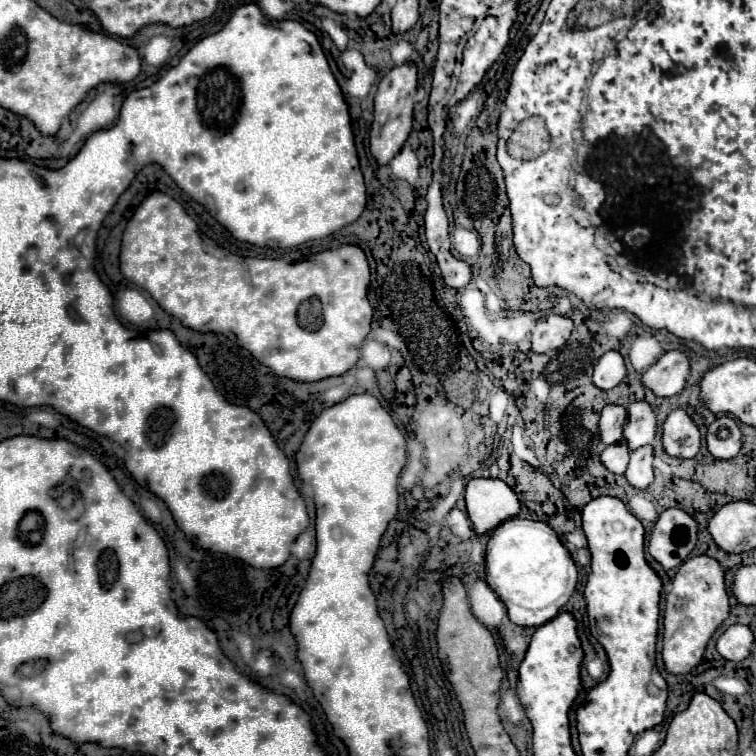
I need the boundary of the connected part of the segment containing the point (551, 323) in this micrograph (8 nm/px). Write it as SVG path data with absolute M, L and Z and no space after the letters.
M545 314L537 320L537 326L533 330L533 352L545 354L549 350L561 348L573 330L573 322L569 318L557 316L557 314Z

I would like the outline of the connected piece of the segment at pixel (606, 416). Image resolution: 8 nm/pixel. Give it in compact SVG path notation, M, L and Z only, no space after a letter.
M605 406L599 420L599 434L603 444L621 442L621 428L625 424L625 408L623 406Z

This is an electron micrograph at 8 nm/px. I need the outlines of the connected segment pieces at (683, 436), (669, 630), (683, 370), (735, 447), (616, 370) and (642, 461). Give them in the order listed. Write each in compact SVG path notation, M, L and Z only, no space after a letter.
M673 410L663 424L663 450L675 458L695 458L699 448L699 428L685 414L685 410Z
M709 556L687 558L673 582L671 592L665 596L665 614L663 614L663 650L661 658L669 674L687 674L695 668L705 652L705 646L721 622L729 616L729 594L725 590L725 570L717 560Z
M671 350L665 352L651 368L643 372L641 382L655 396L675 396L683 390L687 374L689 374L687 356L679 350Z
M721 416L707 428L705 442L711 456L719 460L731 460L741 450L743 434L731 416Z
M607 352L599 358L595 372L593 372L593 384L599 390L611 390L625 378L625 362L619 352Z
M651 446L637 448L637 452L631 452L625 478L637 490L645 490L653 482L653 448Z

